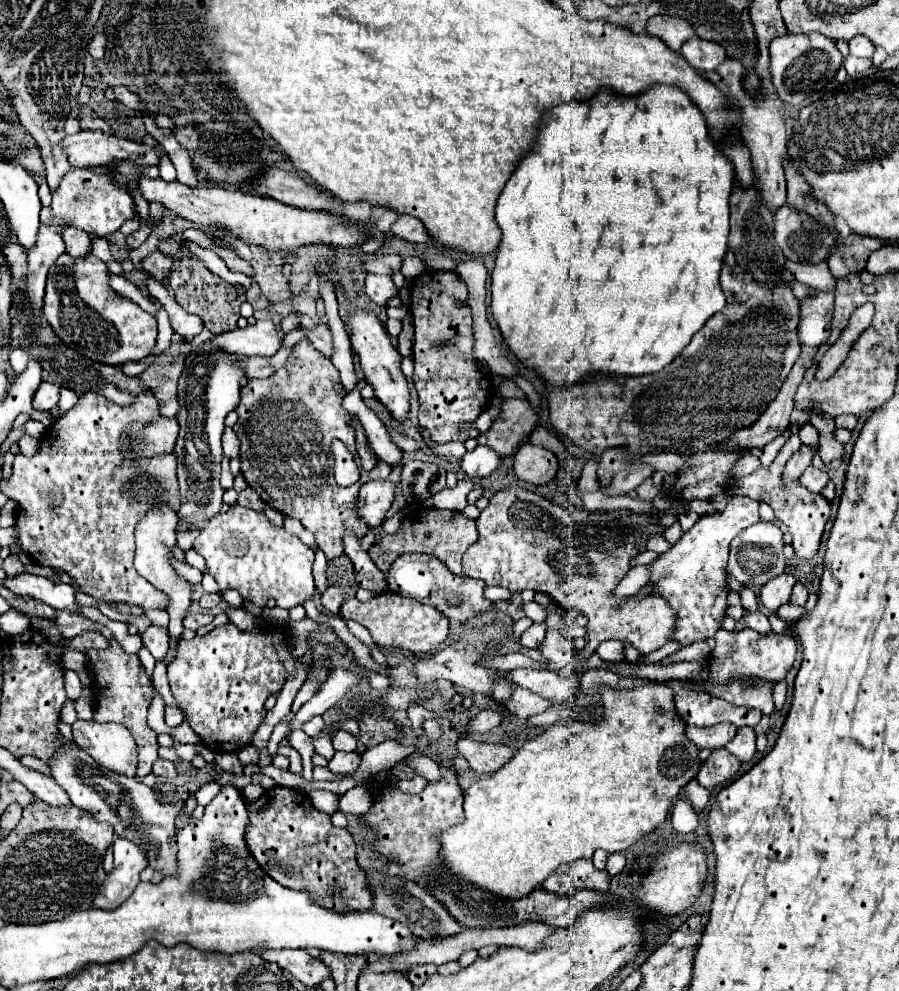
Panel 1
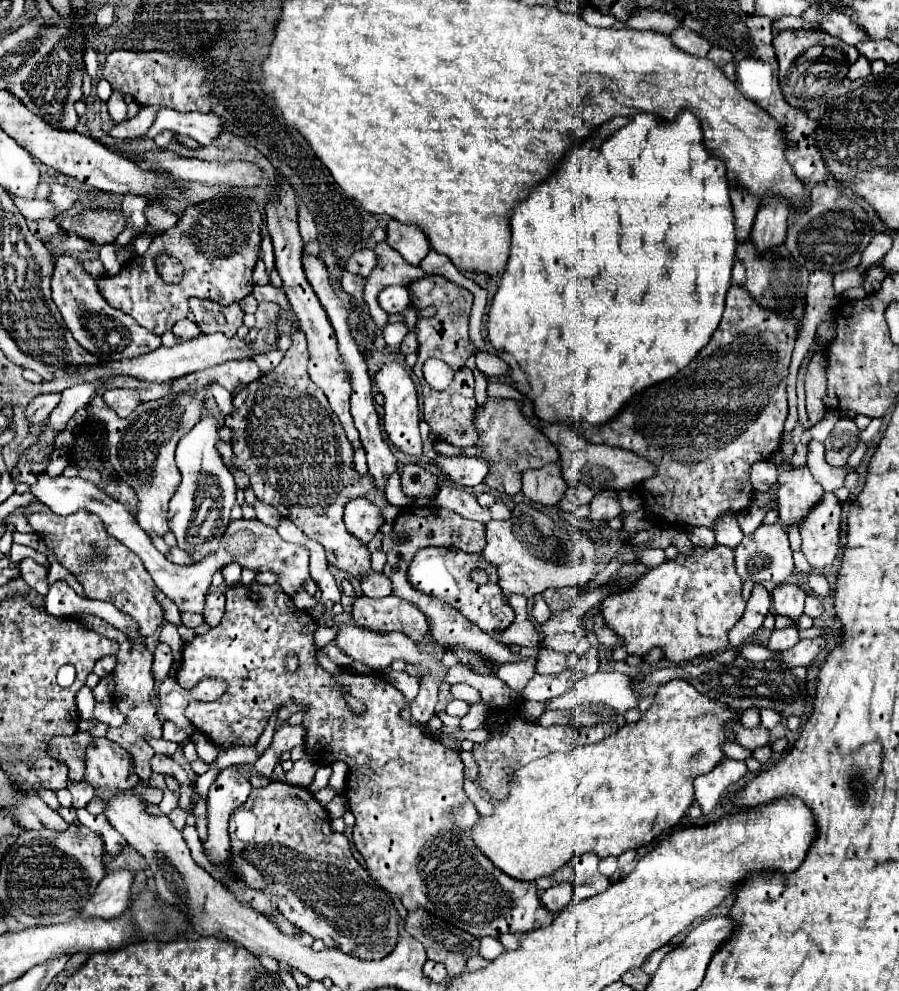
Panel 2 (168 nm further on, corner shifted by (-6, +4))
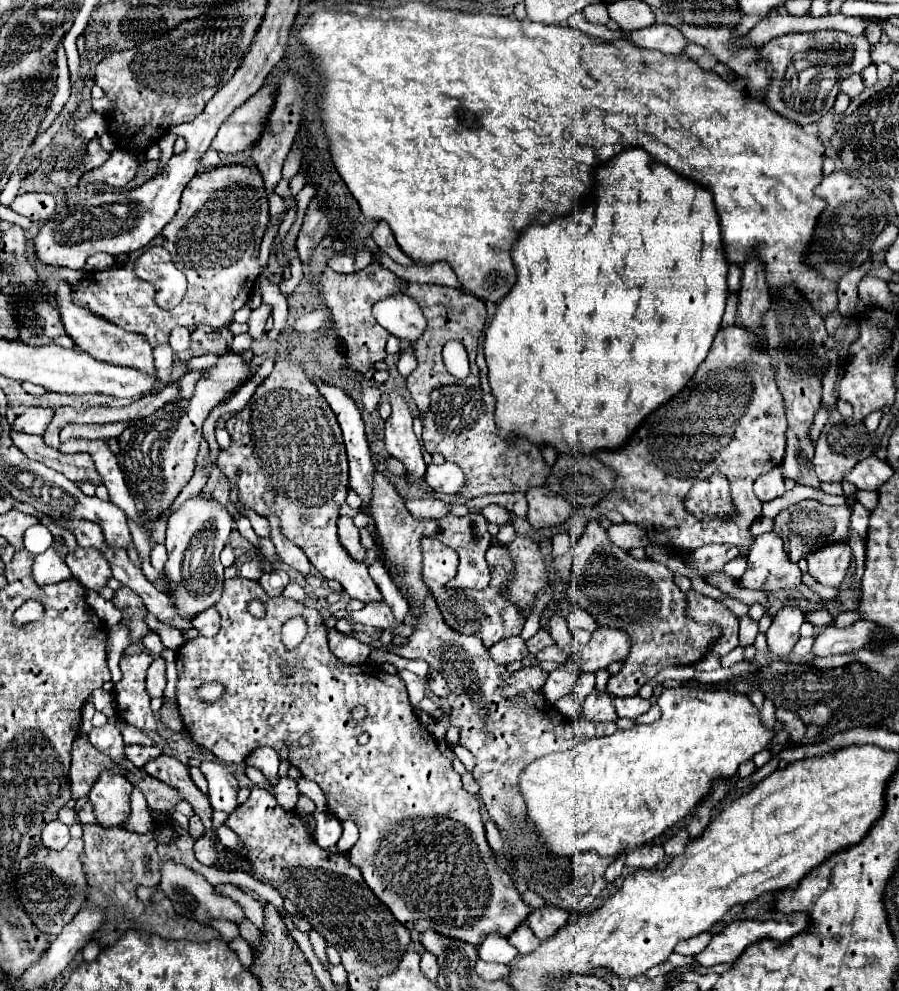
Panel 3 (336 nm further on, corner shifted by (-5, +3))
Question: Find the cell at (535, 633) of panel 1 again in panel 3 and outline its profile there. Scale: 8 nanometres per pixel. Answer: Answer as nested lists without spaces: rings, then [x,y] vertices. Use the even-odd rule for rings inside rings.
[[[516,635],[516,637],[508,637],[508,639],[502,639],[496,645],[492,645],[490,655],[496,663],[508,665],[512,661],[524,659],[528,655],[528,647],[526,647],[526,641],[520,635]]]

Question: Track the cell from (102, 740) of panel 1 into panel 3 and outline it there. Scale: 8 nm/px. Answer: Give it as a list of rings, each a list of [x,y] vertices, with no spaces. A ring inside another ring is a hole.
[[[104,769],[100,773],[88,797],[102,827],[116,827],[126,821],[130,813],[130,793],[132,783],[126,777],[114,773],[112,769]]]

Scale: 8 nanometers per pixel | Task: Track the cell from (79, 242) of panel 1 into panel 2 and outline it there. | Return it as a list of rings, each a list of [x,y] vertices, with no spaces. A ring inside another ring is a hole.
[[[33,220],[33,222],[29,222],[27,224],[29,226],[29,230],[37,236],[37,238],[49,238],[51,234],[59,234],[59,232],[63,232],[53,220]]]

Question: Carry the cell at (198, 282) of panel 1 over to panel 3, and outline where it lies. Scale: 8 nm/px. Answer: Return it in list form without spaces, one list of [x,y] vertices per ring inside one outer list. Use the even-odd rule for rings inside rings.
[[[198,325],[196,331],[192,333],[192,343],[190,349],[194,351],[192,355],[204,355],[204,353],[226,353],[232,345],[232,331],[230,327],[220,327],[212,329],[210,325]]]

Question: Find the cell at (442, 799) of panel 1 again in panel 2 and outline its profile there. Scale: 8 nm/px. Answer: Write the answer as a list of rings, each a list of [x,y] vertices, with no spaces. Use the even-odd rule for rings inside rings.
[[[241,582],[233,588],[227,588],[227,610],[217,628],[211,628],[205,634],[197,634],[191,642],[183,646],[183,660],[177,672],[177,682],[185,690],[197,686],[197,682],[205,676],[223,678],[229,684],[229,690],[215,702],[197,702],[191,700],[185,708],[185,716],[189,722],[207,734],[207,738],[219,748],[231,746],[253,746],[257,744],[261,732],[265,730],[269,716],[273,710],[295,702],[303,706],[303,722],[305,722],[305,750],[307,756],[317,766],[331,766],[335,760],[345,762],[349,768],[345,798],[349,810],[353,812],[357,824],[353,828],[353,844],[361,852],[365,866],[371,878],[389,894],[397,896],[405,910],[425,908],[433,912],[433,916],[473,934],[475,938],[501,934],[523,934],[529,930],[543,928],[553,922],[553,914],[543,908],[539,900],[539,892],[533,882],[521,882],[497,866],[491,864],[483,852],[473,846],[469,838],[469,830],[477,824],[479,814],[473,802],[463,792],[463,762],[459,752],[443,746],[437,738],[427,736],[421,728],[417,728],[411,720],[403,720],[401,712],[407,706],[405,696],[387,680],[385,672],[359,674],[349,670],[339,670],[337,674],[325,672],[315,660],[315,618],[297,610],[293,600],[285,596],[279,584],[265,586],[253,582],[245,588]],[[257,590],[261,596],[259,602],[253,602],[249,596]],[[295,652],[301,668],[295,674],[285,670],[285,654]],[[351,692],[357,700],[367,706],[363,716],[357,716],[345,704],[345,694]]]

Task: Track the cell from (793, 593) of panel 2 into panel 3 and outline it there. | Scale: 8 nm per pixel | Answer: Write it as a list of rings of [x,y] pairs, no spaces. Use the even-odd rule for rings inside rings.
[[[786,603],[774,615],[770,629],[766,631],[768,647],[776,657],[790,657],[792,645],[800,639],[800,625],[804,623],[804,611],[796,603]]]

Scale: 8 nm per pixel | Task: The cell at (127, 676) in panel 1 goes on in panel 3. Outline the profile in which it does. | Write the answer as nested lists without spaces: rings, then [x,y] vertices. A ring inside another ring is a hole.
[[[124,653],[120,659],[122,681],[114,687],[118,717],[146,733],[158,731],[156,715],[150,709],[150,695],[146,693],[146,671],[152,659],[148,653]]]

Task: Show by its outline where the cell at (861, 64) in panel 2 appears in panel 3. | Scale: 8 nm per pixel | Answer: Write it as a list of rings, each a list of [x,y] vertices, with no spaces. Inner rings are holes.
[[[854,73],[842,80],[840,83],[840,91],[844,93],[848,93],[850,97],[854,97],[854,95],[858,95],[864,89],[864,80],[861,74]]]

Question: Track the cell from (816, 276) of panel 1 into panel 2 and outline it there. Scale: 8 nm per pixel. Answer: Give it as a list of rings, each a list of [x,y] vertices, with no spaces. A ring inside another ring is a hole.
[[[855,268],[855,270],[845,270],[835,274],[833,284],[835,284],[835,294],[841,294],[843,290],[855,288],[855,286],[863,286],[863,278],[865,278],[865,270],[863,268]]]

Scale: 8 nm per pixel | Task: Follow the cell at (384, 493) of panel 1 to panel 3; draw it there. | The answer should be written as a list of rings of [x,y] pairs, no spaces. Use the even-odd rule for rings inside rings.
[[[340,517],[338,519],[338,537],[340,543],[348,549],[348,553],[352,553],[352,557],[356,557],[358,561],[366,559],[366,549],[360,545],[360,531],[354,525],[352,517]]]

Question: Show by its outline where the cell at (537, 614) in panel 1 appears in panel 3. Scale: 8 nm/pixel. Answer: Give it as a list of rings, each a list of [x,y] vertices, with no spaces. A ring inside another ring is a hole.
[[[548,645],[544,649],[540,649],[536,653],[536,659],[538,661],[556,661],[556,663],[564,663],[566,661],[566,655],[556,647],[556,645]]]

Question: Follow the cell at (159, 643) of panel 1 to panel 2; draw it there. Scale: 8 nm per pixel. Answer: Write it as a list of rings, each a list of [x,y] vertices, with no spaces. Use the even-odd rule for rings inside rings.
[[[157,644],[157,648],[155,648],[155,660],[153,660],[153,678],[157,682],[163,682],[169,676],[171,664],[173,664],[171,648],[167,644]]]

